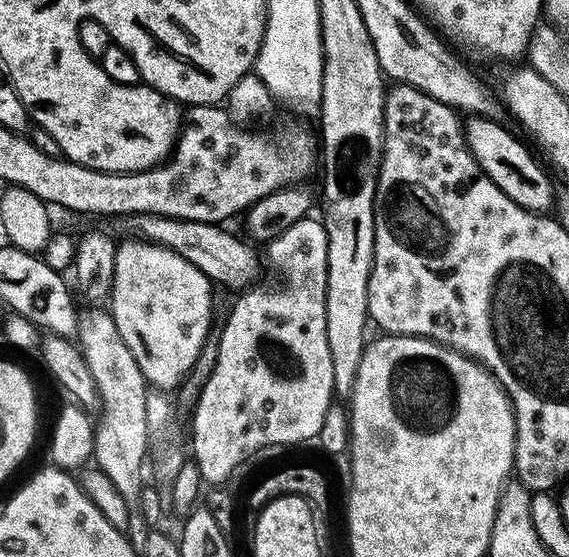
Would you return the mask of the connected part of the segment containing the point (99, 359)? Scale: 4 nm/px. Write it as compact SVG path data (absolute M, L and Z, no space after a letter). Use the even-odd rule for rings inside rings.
M84 312L79 315L78 346L84 355L86 364L89 365L94 381L96 381L102 407L102 413L99 415L99 418L101 417L100 422L98 418L98 425L95 427L94 462L98 469L112 480L116 490L122 494L130 513L135 513L139 509L140 494L144 485L144 479L142 479L142 468L144 466L145 469L146 466L144 457L147 456L148 444L150 445L146 424L146 400L150 387L144 381L142 368L138 368L138 360L134 360L130 348L126 348L126 340L122 340L122 336L116 327L116 321L112 319L111 313L86 313L90 314Z

